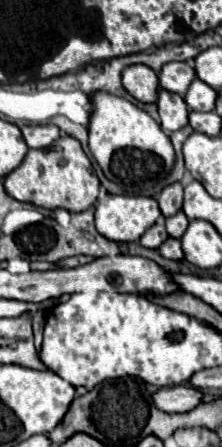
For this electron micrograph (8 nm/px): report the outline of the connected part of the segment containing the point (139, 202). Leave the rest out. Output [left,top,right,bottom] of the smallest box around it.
[96,194,162,242]

